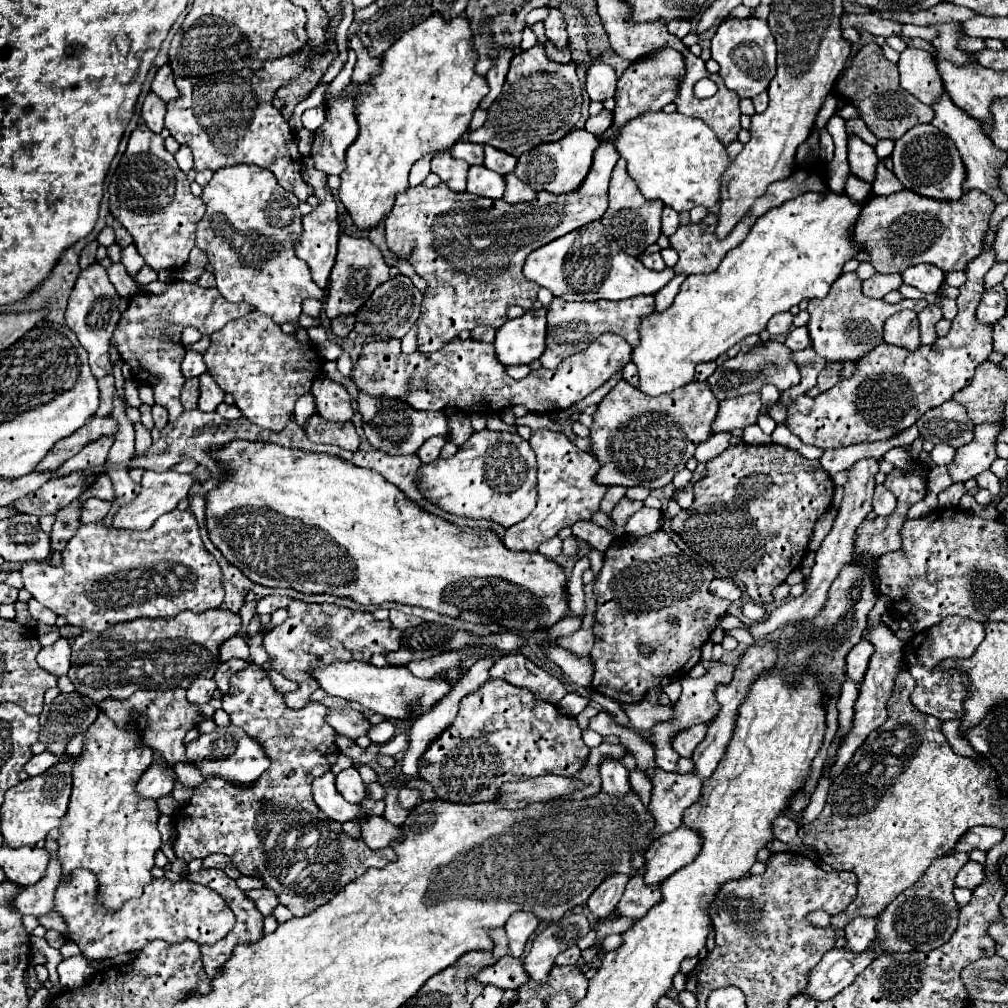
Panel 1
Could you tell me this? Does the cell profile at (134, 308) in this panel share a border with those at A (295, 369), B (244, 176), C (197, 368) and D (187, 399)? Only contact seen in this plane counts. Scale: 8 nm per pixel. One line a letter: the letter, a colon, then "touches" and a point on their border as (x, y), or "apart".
A: touches (229, 321)
B: touches (231, 301)
C: touches (180, 366)
D: touches (179, 395)

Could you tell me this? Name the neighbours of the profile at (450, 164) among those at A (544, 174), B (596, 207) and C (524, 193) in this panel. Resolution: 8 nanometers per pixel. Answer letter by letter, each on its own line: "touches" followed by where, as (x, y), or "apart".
A: apart
B: touches (452, 189)
C: apart

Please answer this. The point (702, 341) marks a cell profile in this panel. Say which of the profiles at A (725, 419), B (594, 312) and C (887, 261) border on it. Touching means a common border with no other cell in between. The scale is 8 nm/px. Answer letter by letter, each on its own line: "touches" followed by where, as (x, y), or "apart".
A: apart
B: touches (640, 328)
C: touches (854, 228)

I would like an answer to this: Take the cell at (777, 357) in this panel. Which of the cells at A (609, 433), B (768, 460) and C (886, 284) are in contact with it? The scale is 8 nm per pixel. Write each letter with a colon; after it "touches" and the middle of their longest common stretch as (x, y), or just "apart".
A: touches (712, 391)
B: apart
C: apart

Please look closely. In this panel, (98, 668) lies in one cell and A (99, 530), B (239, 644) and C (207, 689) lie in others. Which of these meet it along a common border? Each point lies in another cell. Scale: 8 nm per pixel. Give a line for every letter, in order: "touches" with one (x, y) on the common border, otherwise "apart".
A: touches (152, 618)
B: touches (221, 645)
C: touches (198, 677)

